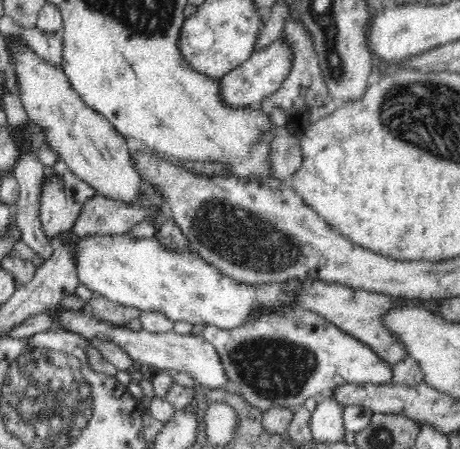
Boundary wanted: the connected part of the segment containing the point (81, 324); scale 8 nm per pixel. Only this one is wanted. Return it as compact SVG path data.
M55 308L55 327L56 329L66 330L67 332L76 332L82 337L90 340L92 337L108 339L114 342L123 352L126 352L132 360L138 361L149 371L151 368L166 370L172 373L185 372L189 374L197 383L210 389L231 389L231 384L226 377L225 368L221 362L221 356L217 353L215 347L207 342L202 336L182 336L176 332L168 333L150 333L143 329L134 332L124 327L114 327L110 323L104 323L100 319L89 318L82 312L62 311L61 308Z

